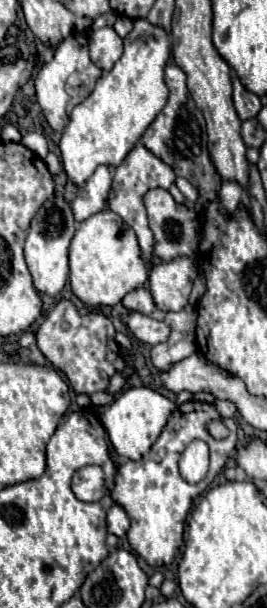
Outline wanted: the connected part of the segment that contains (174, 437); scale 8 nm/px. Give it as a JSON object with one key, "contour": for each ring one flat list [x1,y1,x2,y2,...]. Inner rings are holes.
{"contour":[[192,400,176,406,162,434,152,444,152,448,140,460,128,460,126,464,122,464,120,466,122,472,118,468,112,500,118,506,122,506,130,518,130,528,126,536,132,550,140,554,154,568,164,568,174,560,182,544,184,522,186,522,188,510,192,508,192,502,212,484,214,476,222,472,230,454,236,448,236,422,232,418,222,418,230,430,230,436,226,440,214,440,206,432,206,422,212,418,220,418,214,404],[194,438,202,438,210,446,210,470,202,482,188,484,182,476,178,476,178,460]]}

